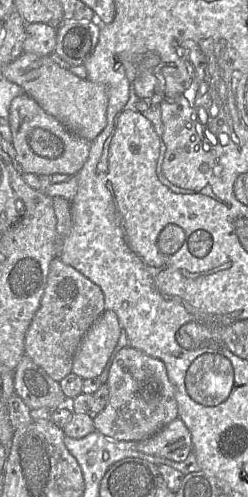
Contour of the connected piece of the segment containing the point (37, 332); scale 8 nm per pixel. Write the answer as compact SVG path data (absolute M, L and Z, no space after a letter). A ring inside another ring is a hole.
M54 258L49 266L47 285L39 309L25 335L24 352L53 380L59 382L72 372L75 353L87 331L106 310L101 288L70 265Z

